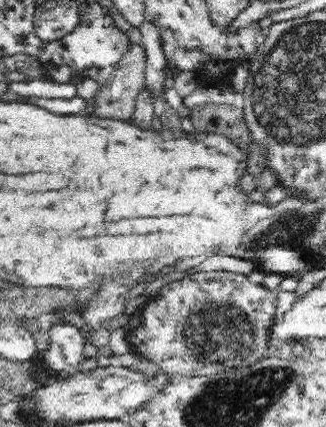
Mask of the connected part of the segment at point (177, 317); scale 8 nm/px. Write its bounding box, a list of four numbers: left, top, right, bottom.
[126,270,277,384]

